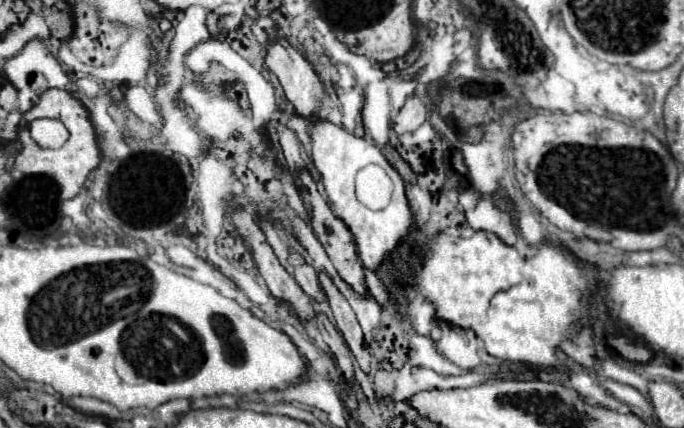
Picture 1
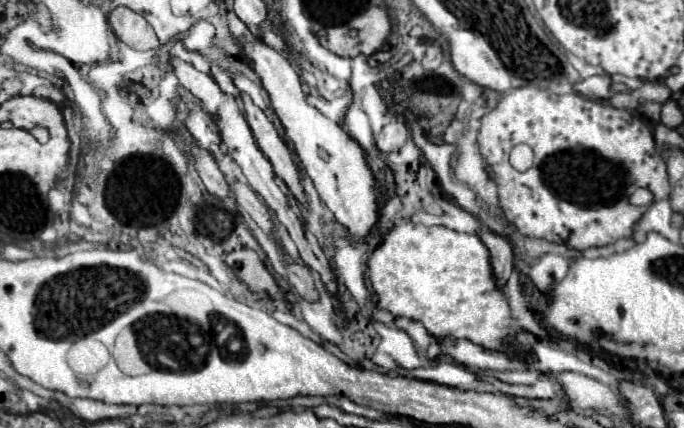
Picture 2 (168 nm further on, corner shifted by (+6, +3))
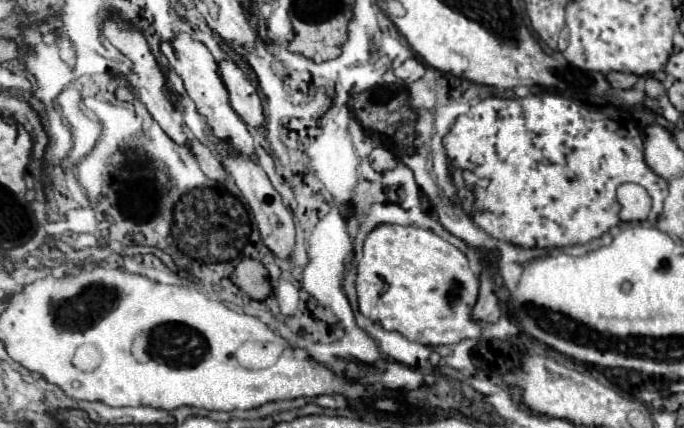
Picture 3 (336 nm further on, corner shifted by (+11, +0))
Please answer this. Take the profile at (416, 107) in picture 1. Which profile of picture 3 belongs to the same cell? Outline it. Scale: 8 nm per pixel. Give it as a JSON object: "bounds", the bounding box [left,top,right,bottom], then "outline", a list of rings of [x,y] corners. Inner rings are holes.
{"bounds":[370,145,396,171],"outline":[[[378,145],[370,153],[370,165],[374,171],[390,171],[396,167],[396,157],[386,145]]]}

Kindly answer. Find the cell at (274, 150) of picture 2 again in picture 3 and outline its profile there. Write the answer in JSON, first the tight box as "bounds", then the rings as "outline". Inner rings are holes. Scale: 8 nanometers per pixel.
{"bounds":[218,61,264,129],"outline":[[[222,61],[218,69],[220,69],[220,77],[228,89],[232,109],[242,117],[242,121],[248,127],[262,129],[264,115],[262,115],[262,99],[258,95],[258,89],[246,79],[244,71],[238,69],[232,61]]]}

